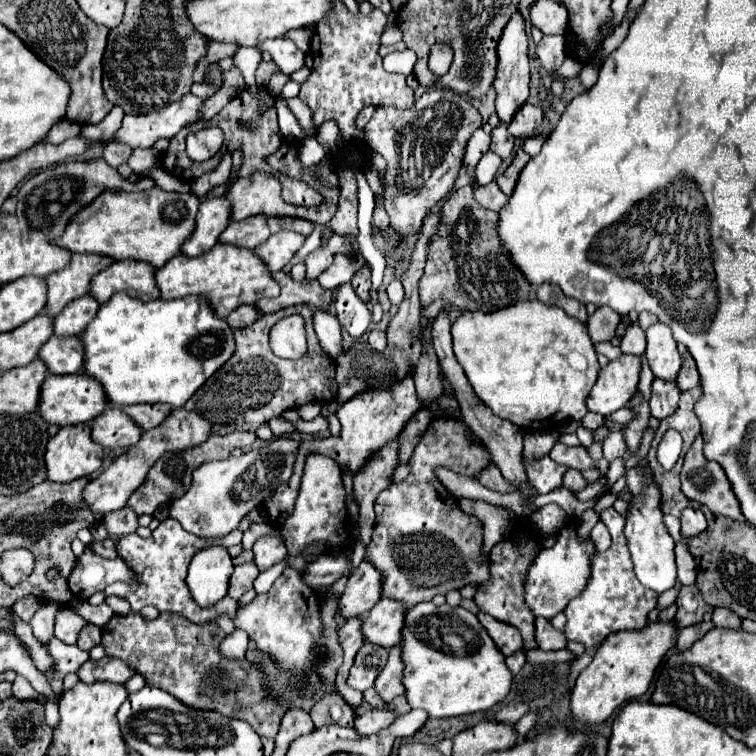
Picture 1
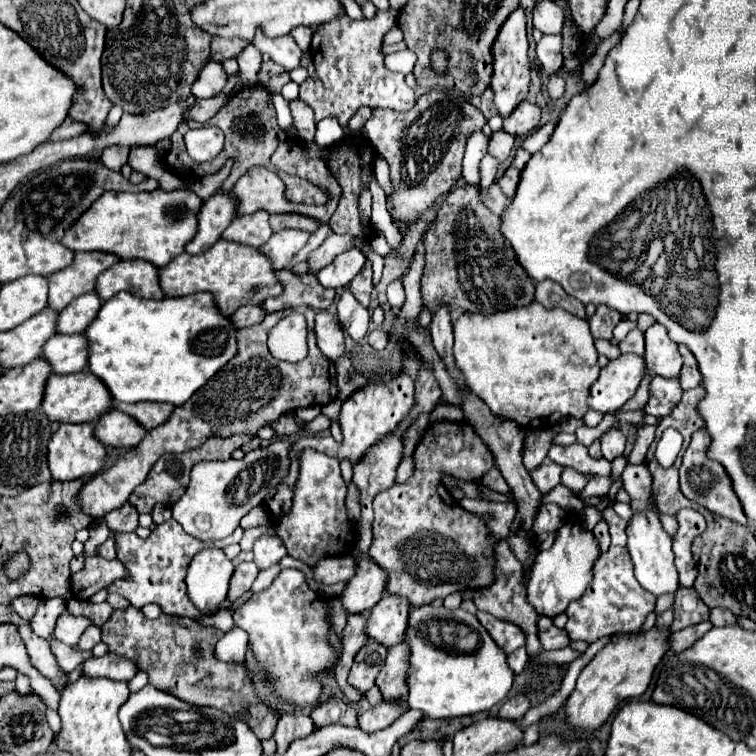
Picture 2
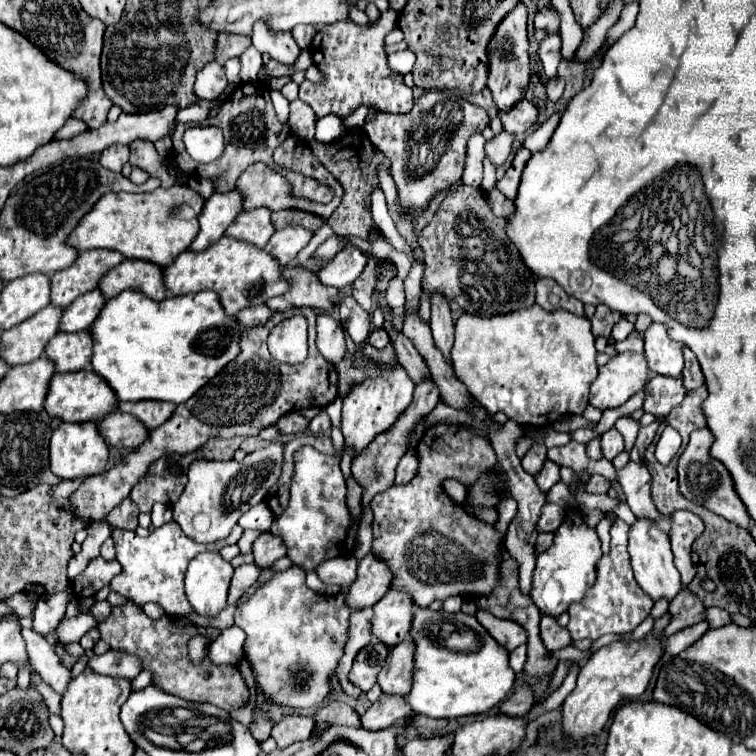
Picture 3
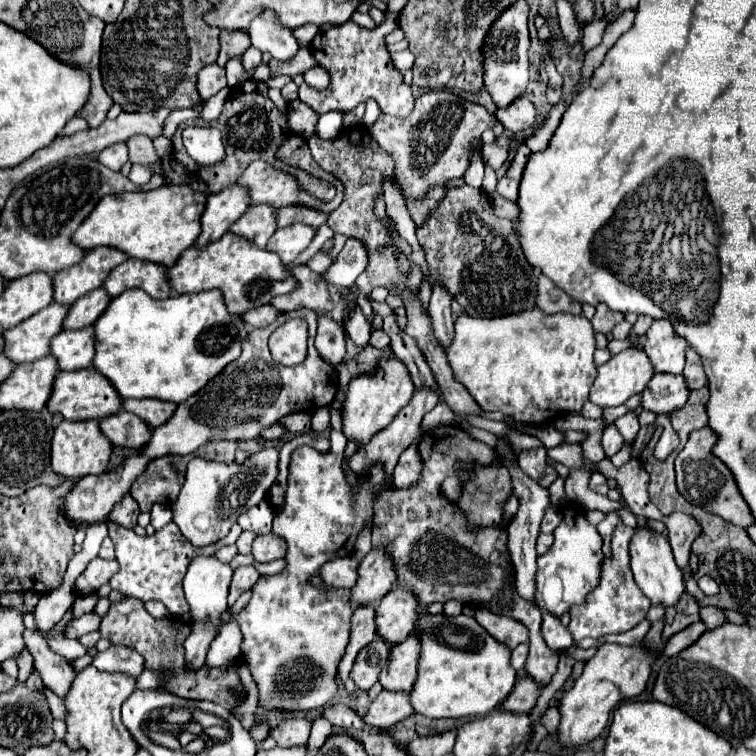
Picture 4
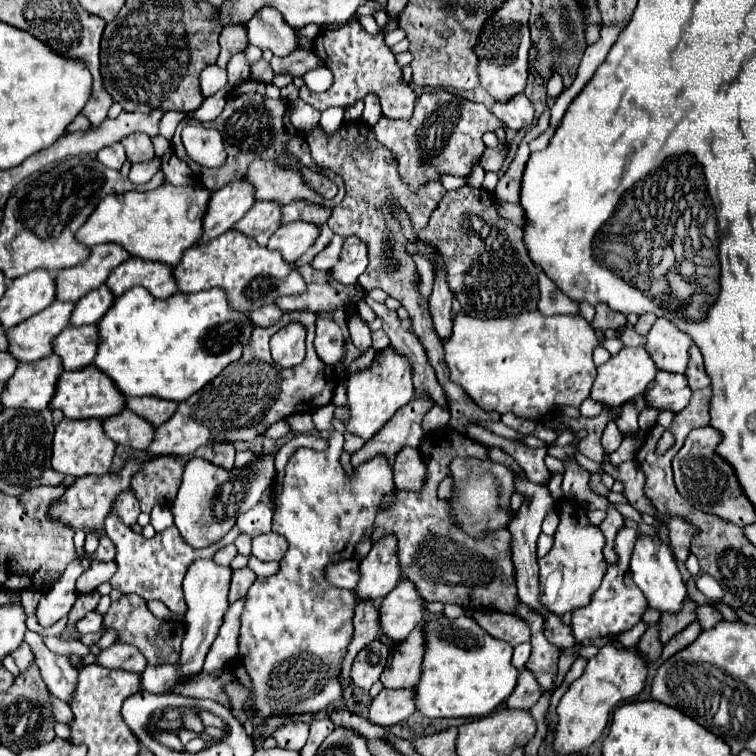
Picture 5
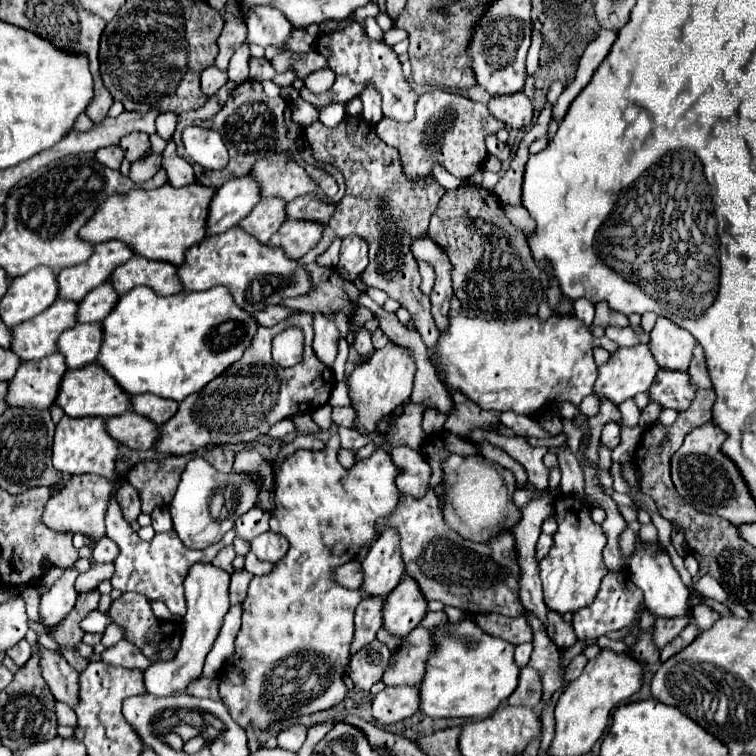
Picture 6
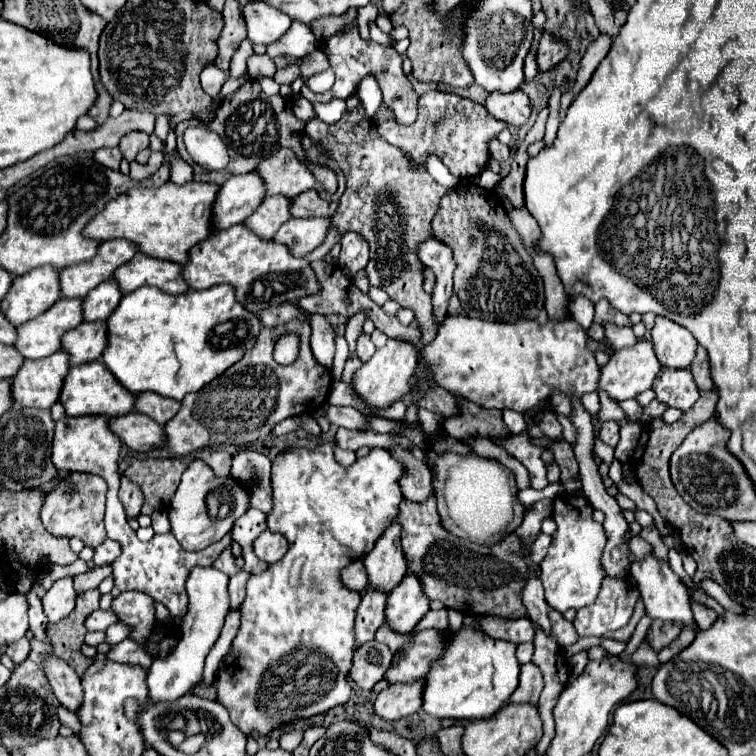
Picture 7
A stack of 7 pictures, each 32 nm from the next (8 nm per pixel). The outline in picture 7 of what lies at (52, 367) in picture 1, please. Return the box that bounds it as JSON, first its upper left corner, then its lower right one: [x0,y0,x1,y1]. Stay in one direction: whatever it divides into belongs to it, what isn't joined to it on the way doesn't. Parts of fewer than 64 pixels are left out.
[60,322,104,366]

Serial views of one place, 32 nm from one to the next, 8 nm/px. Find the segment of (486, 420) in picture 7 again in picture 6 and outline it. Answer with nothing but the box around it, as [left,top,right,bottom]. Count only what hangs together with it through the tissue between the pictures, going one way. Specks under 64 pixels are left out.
[444,386,500,438]

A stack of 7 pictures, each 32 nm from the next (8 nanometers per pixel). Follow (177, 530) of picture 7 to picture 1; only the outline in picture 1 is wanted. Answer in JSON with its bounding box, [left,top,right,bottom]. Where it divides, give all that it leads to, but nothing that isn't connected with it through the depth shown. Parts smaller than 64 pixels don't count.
[168,436,300,538]

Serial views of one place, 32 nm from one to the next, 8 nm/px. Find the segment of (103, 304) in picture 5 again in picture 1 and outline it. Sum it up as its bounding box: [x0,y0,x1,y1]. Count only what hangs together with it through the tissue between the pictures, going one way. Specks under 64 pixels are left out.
[52,296,98,338]

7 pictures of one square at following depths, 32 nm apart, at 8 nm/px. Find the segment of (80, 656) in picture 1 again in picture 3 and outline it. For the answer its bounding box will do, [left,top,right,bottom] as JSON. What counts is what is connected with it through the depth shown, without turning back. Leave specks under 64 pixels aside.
[54,644,79,670]

